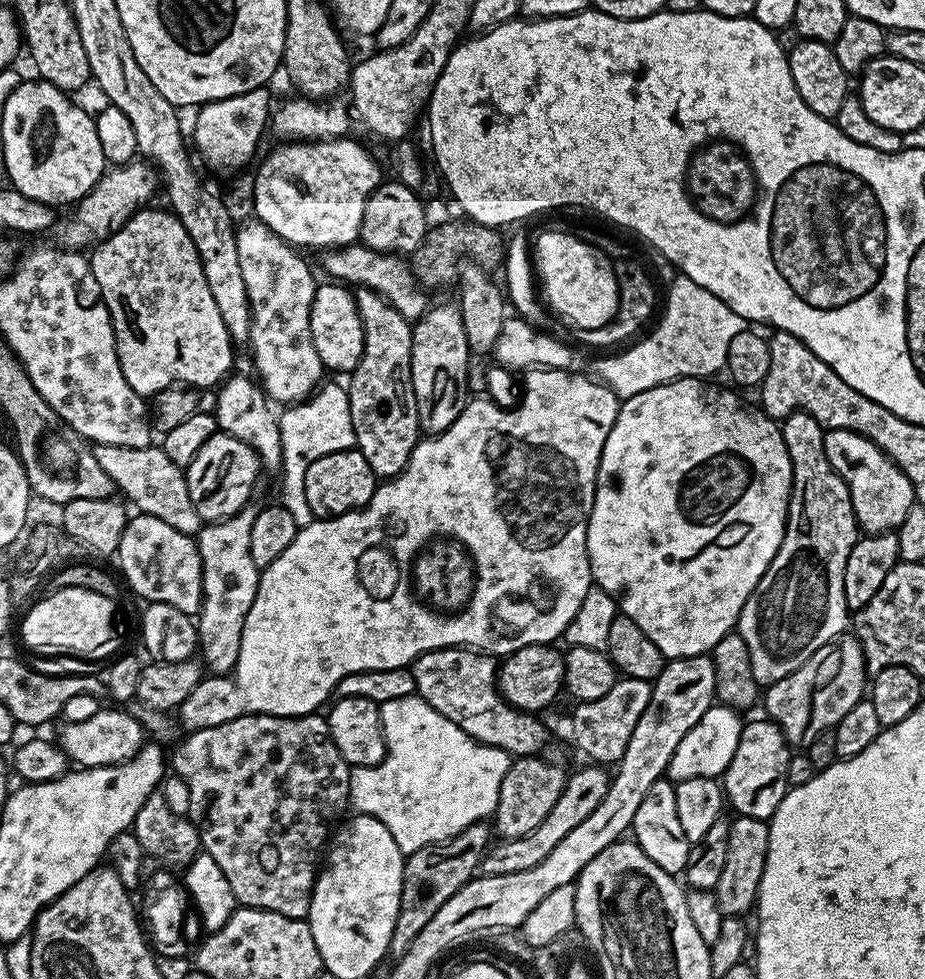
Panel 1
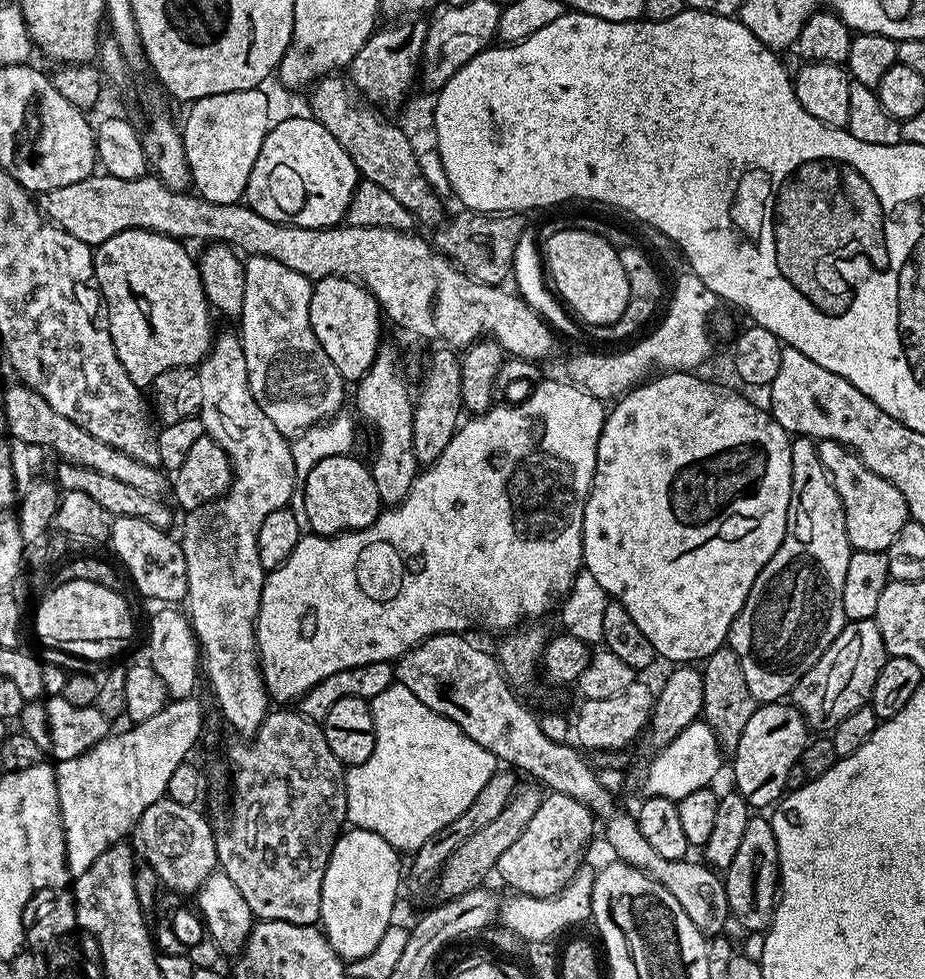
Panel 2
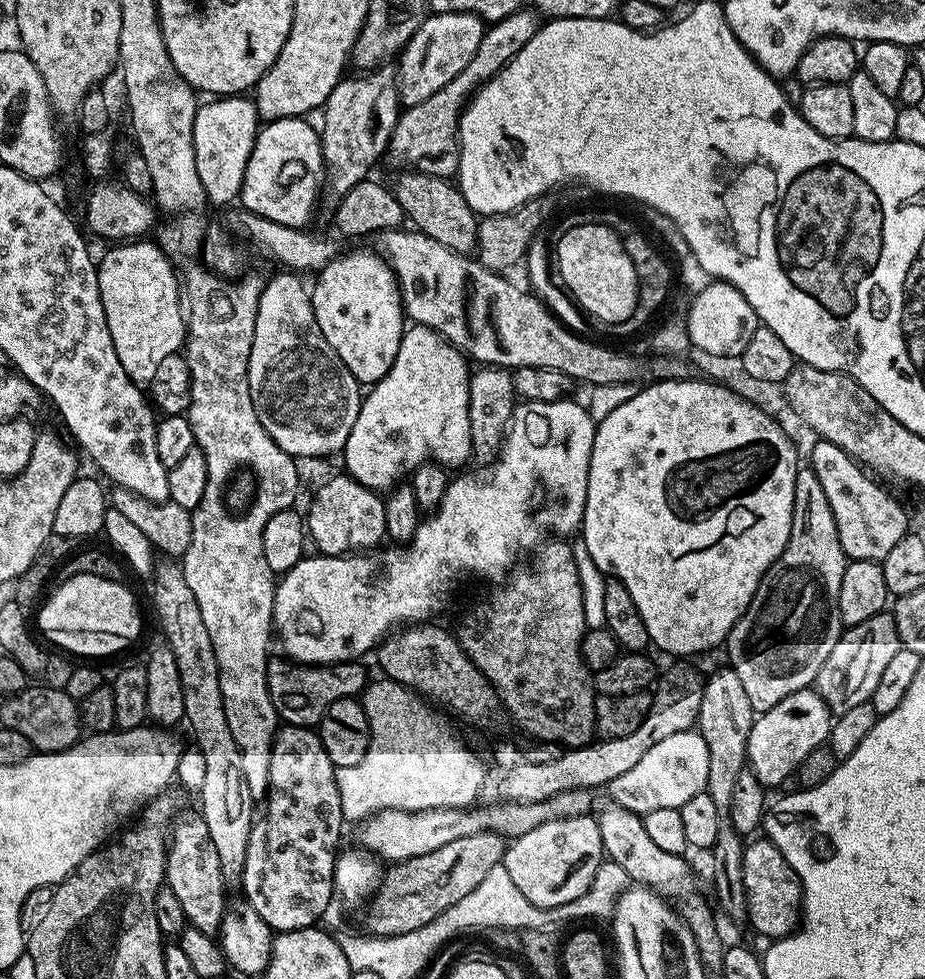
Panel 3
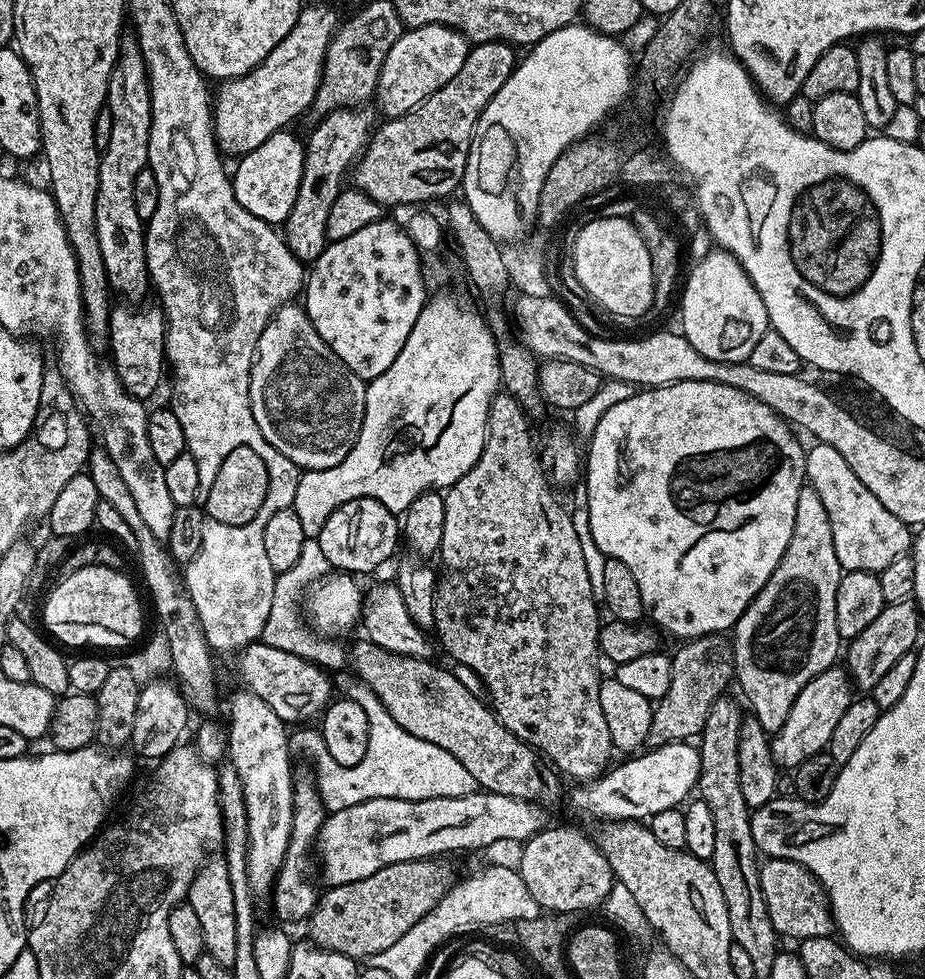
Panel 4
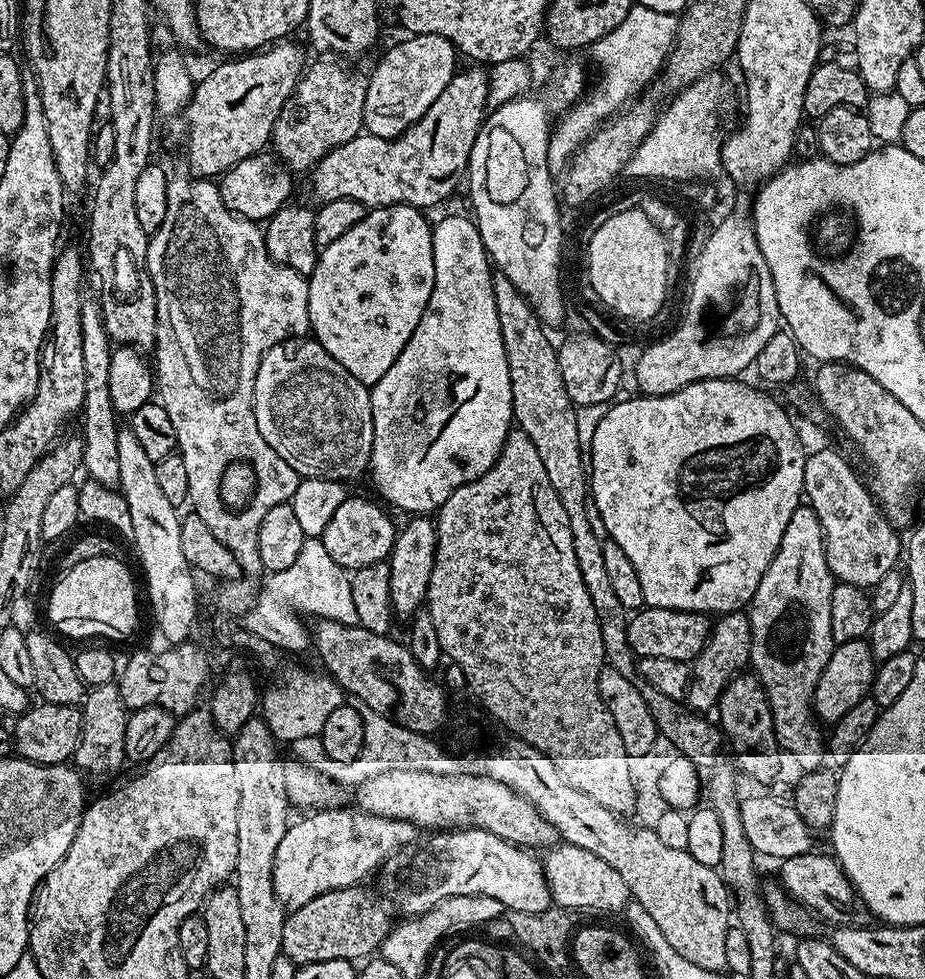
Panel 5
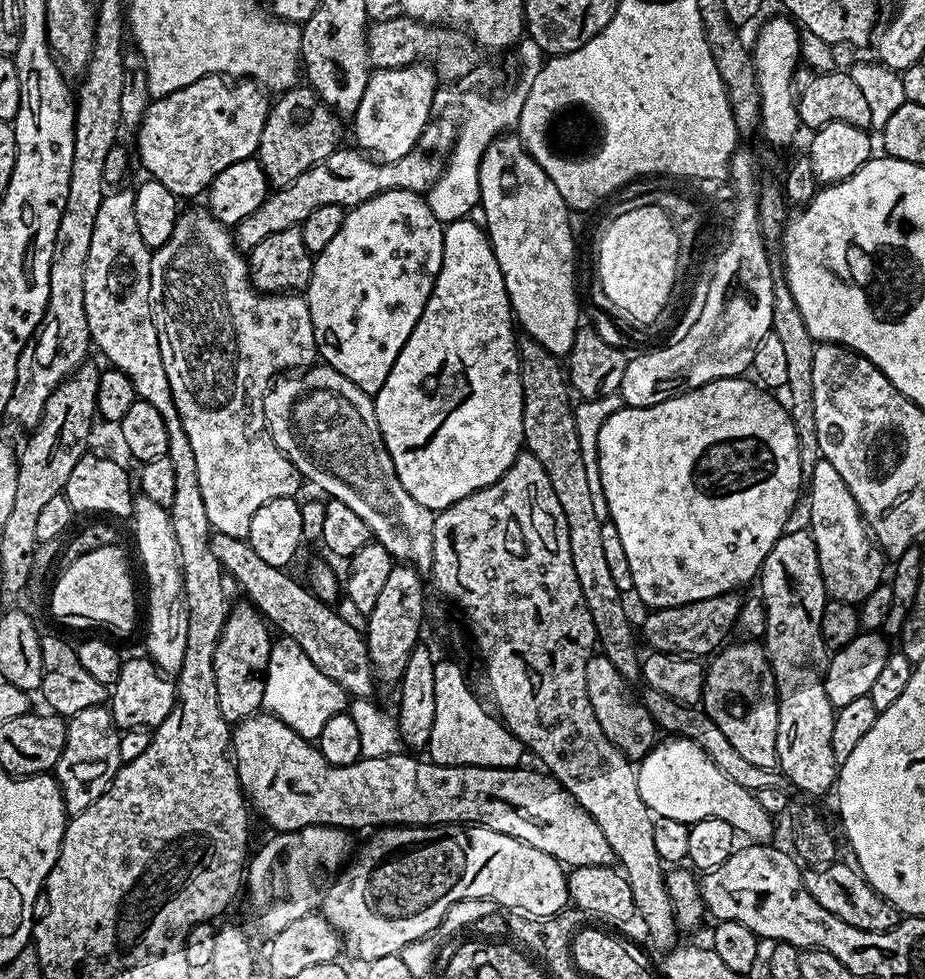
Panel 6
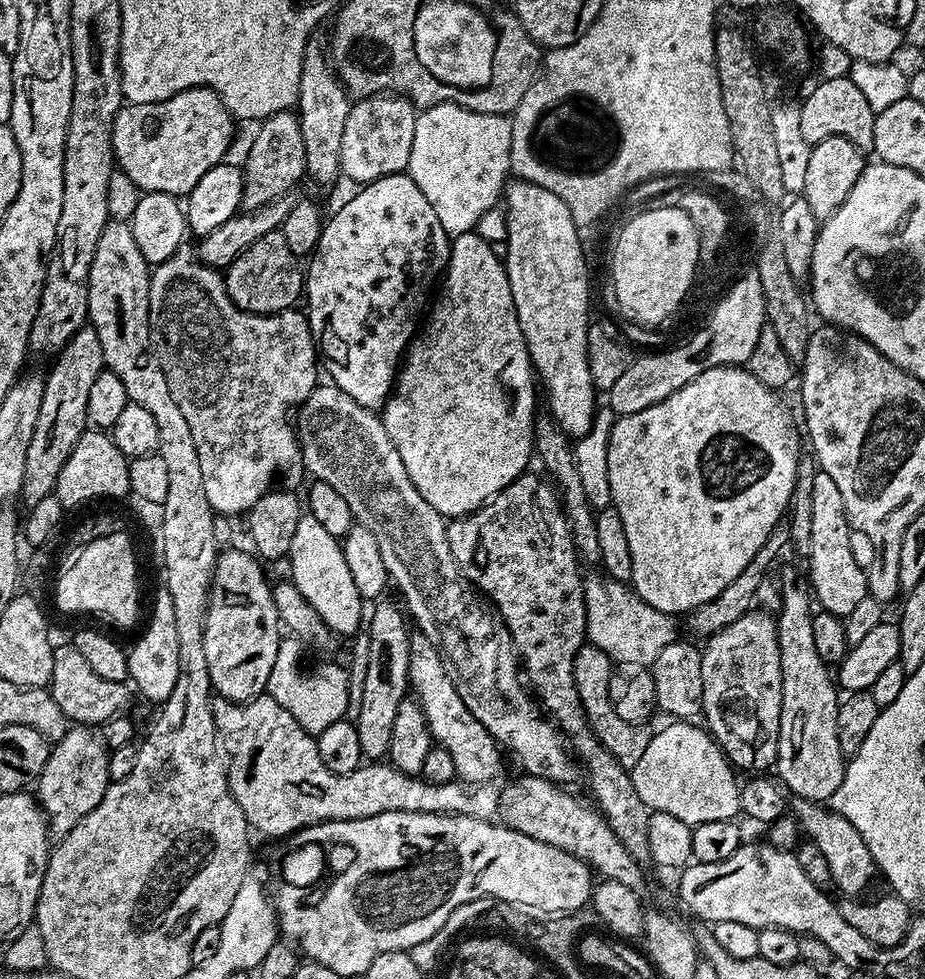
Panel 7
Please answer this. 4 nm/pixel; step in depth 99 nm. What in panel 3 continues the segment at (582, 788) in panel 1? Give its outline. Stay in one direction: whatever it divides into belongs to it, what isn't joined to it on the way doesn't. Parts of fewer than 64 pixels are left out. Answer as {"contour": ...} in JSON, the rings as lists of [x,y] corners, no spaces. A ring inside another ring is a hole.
{"contour":[[[595,815],[571,816],[570,818],[558,818],[550,822],[542,822],[542,826],[534,826],[534,830],[526,830],[526,834],[515,837],[505,847],[502,866],[514,886],[522,890],[522,895],[530,898],[534,906],[539,908],[561,908],[586,894],[598,874],[598,866],[603,864],[606,857],[602,846],[602,834]]]}

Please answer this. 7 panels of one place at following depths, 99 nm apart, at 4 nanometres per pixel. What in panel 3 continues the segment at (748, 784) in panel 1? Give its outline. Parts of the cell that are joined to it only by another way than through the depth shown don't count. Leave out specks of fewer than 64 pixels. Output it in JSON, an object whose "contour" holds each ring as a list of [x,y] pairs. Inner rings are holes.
{"contour":[[[811,687],[782,698],[778,706],[770,706],[770,710],[759,713],[753,719],[748,739],[747,767],[765,789],[779,789],[782,778],[794,776],[802,758],[806,758],[810,750],[818,750],[827,745],[833,719],[834,714],[820,693]]]}

